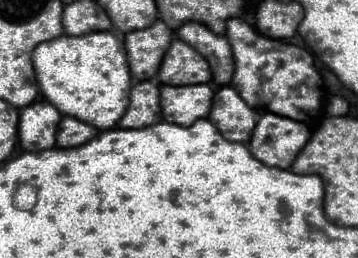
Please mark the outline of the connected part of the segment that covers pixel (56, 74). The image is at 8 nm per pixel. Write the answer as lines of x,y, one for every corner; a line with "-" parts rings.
90,32
82,36
62,34
42,42
32,52
32,64
40,92
50,104
56,104
64,116
92,124
98,130
112,128
128,108
132,86
124,42
114,32

